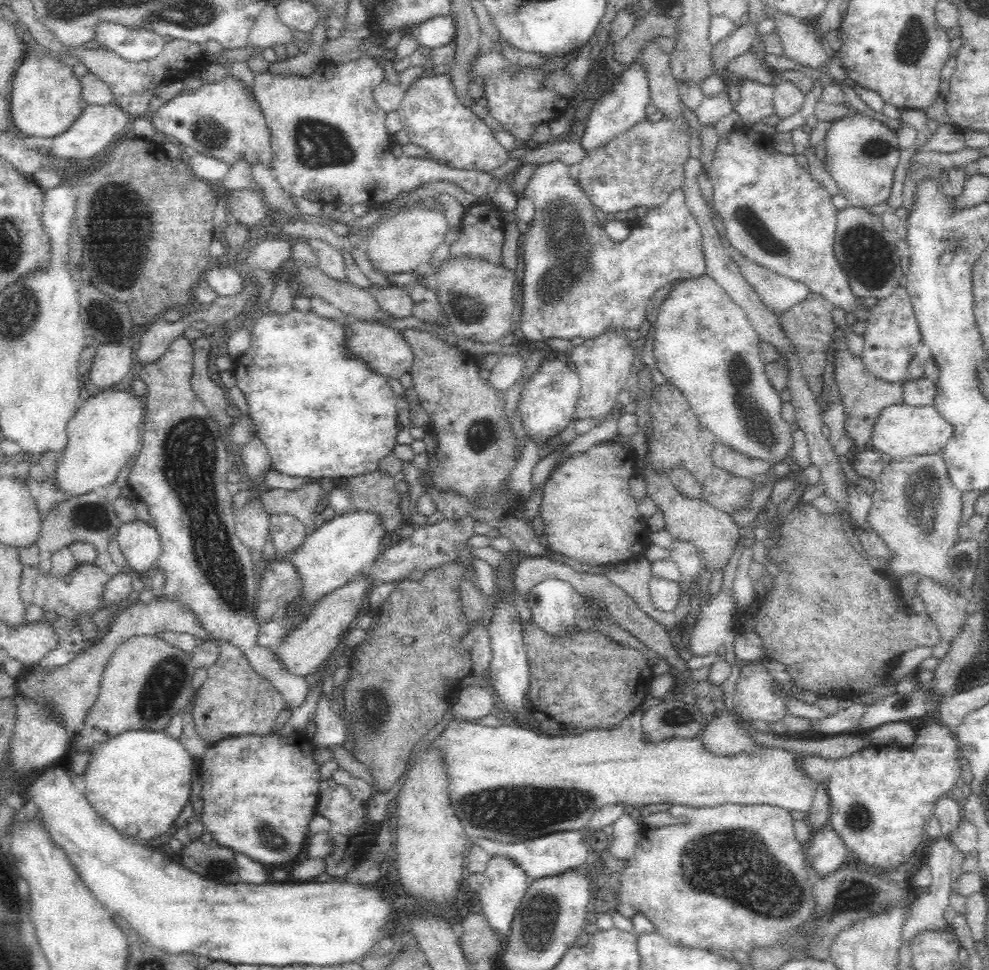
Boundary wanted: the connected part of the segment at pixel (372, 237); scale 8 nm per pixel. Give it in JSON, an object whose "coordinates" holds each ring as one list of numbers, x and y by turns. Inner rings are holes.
{"coordinates":[[420,206,403,209,389,217,380,218,364,229,367,229,368,236,365,238,363,248,368,255,369,263,374,270,384,276,426,267,437,247,444,243,448,232,442,214,436,209,421,209]]}

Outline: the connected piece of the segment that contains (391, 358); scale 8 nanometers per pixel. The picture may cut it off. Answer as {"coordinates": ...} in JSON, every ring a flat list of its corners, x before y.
{"coordinates":[[363,321,346,324,342,331,345,348,357,361,370,370,389,378,400,378,409,372,413,354,408,343,402,338,400,331,377,321]]}

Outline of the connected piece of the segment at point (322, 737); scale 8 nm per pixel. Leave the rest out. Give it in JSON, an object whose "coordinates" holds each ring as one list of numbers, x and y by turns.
{"coordinates":[[323,690,320,691,316,704,314,721,316,722,318,733,316,738,313,739,313,746,321,748,334,744,343,744,345,739,344,721,332,711,329,697]]}

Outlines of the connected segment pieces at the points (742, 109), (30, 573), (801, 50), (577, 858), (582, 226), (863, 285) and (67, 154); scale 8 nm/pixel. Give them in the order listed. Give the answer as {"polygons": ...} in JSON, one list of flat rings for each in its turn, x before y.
{"polygons":[[[748,79,740,87,740,100,734,110,741,120,741,128,752,128,759,121,777,114,774,104,773,85]],[[79,564,68,576,62,579,54,579,51,574,43,574,37,568,22,568,23,586,21,594,27,607,36,604,47,615,54,616,57,614,66,615,68,617,75,616,77,613,92,615,100,610,100,600,104,594,104,588,108,583,108,576,96,564]],[[766,8,766,13,772,17,773,30,782,41,784,56,810,68,828,66,829,58,817,40,814,27,808,25,807,20,783,13,780,9]],[[580,830,552,832,546,834,546,836,530,838,530,840,514,842,514,844,506,844,490,838,477,838,473,842,479,844,488,852,489,856,492,856,494,853,504,853,504,855,512,857,519,866,522,866,522,869,528,874,531,880,546,878,546,876,562,875,566,872,576,870,576,867,581,864,592,864,593,862,585,861,594,861,595,859]],[[562,159,550,160,541,164,541,166,528,178,524,190,515,192,510,184,507,183,510,194,515,196,518,200,520,198,527,198,534,205,534,220,532,220,532,232,530,232,530,238,527,242,525,239,525,252,522,254,524,258,524,273,523,273,523,309,521,311,520,330,524,334,528,341,544,341,547,338,563,338,571,340,576,336,581,336,585,339,596,338,600,334,604,334,608,328,624,328,624,329,642,329,645,328,644,320,646,320,646,306,652,298,652,295,656,290,660,290,665,284,674,282,674,280,688,280,692,278,700,278,700,276,708,275,708,269,706,269,706,256,704,251,704,236,702,235,702,227,696,220,696,217,690,211,690,207,686,204,686,195,682,189,676,190,670,194,668,200,660,206,649,208,646,215,634,219,634,225,632,227,631,236,624,242,612,243,608,239,608,235,605,233,600,222,597,220,596,213,594,213,594,207,588,195,583,192,583,189,578,186,576,178,572,174,577,170,577,167,568,165,563,162]],[[850,205,839,211,833,250,856,297,884,299,896,292,903,277,900,265,902,257,898,253,900,247,899,236,886,230,881,215]],[[115,103,87,106,69,130,52,138,52,146,47,152,52,157,65,159,93,157,96,153,112,147,113,137,126,131,130,125,130,119,131,117]]]}

